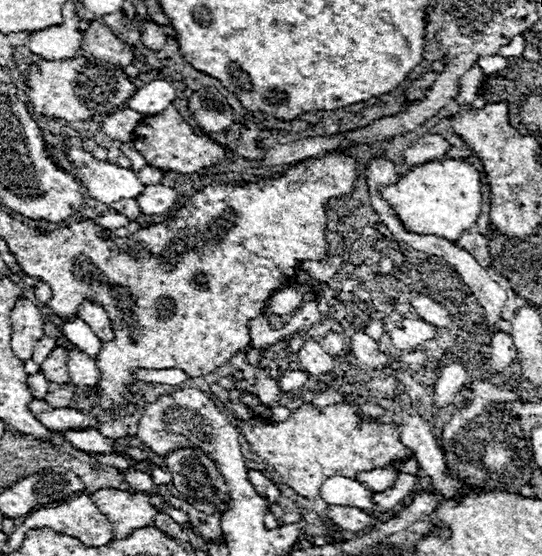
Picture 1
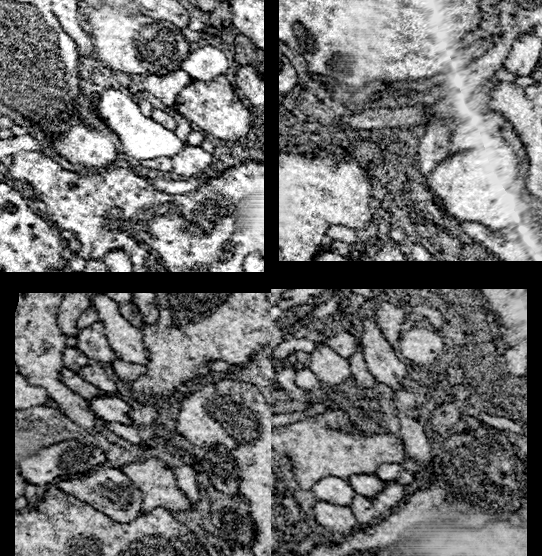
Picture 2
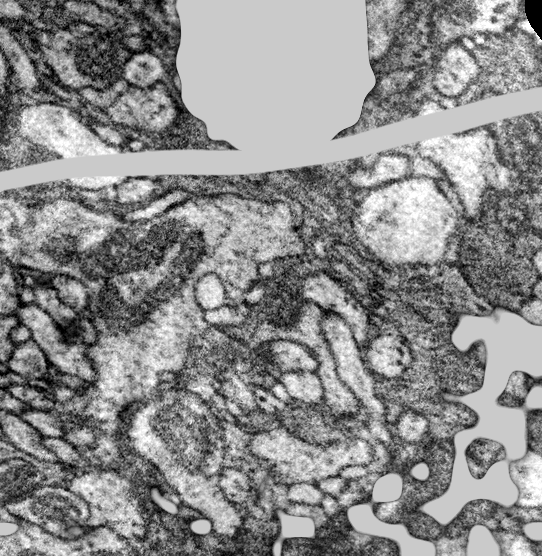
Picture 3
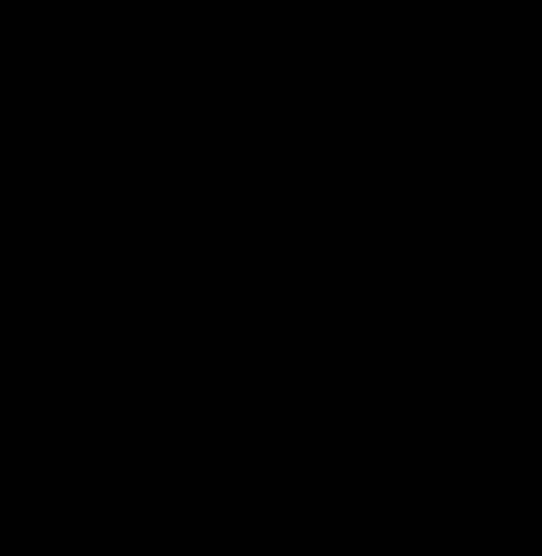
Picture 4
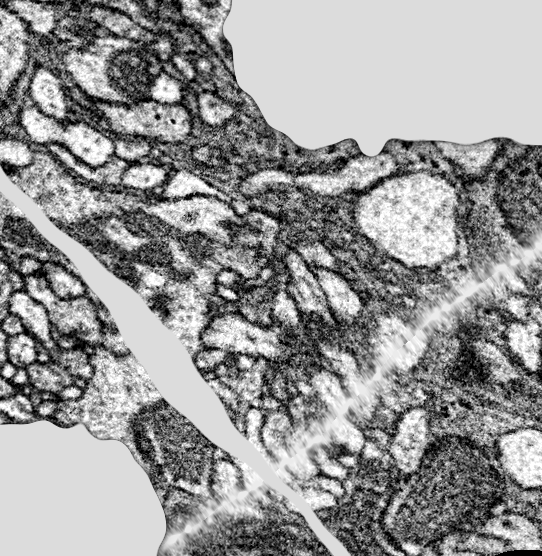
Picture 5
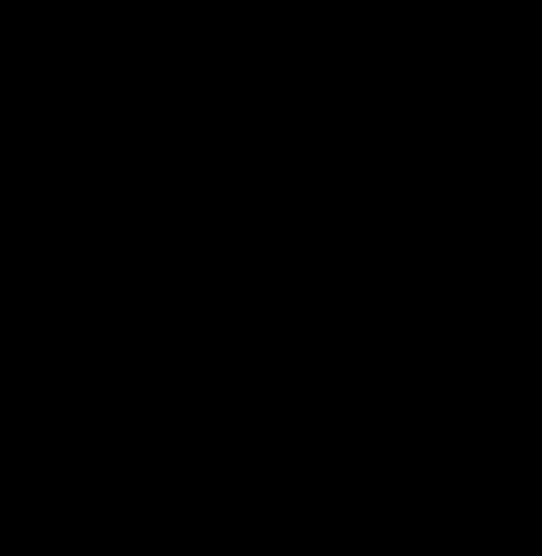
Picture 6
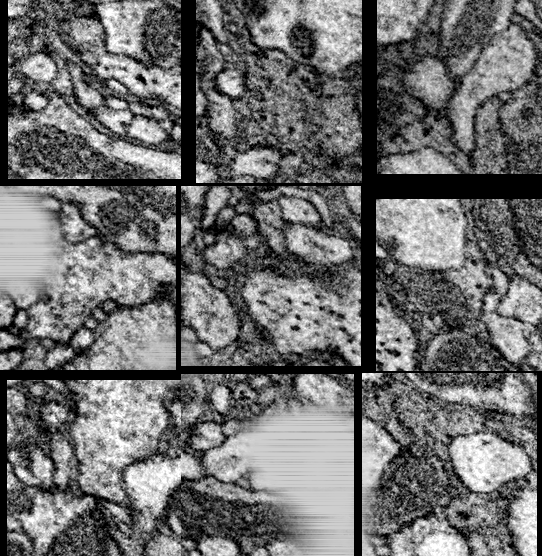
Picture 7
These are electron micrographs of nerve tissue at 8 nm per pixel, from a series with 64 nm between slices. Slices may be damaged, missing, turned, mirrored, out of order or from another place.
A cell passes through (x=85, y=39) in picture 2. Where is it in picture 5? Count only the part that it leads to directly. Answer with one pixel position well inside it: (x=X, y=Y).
(x=48, y=95)

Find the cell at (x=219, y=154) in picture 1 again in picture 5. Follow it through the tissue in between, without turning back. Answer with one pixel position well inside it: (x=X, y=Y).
(x=170, y=124)

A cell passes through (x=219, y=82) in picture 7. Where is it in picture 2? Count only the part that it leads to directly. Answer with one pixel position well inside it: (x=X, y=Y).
(x=259, y=83)

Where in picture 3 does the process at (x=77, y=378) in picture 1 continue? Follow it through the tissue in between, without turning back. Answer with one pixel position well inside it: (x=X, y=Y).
(x=68, y=358)

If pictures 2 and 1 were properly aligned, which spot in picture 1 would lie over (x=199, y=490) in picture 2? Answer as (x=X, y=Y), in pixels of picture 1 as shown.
(x=173, y=504)

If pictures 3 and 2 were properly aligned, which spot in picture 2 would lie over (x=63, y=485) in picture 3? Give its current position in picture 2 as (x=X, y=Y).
(x=118, y=467)

